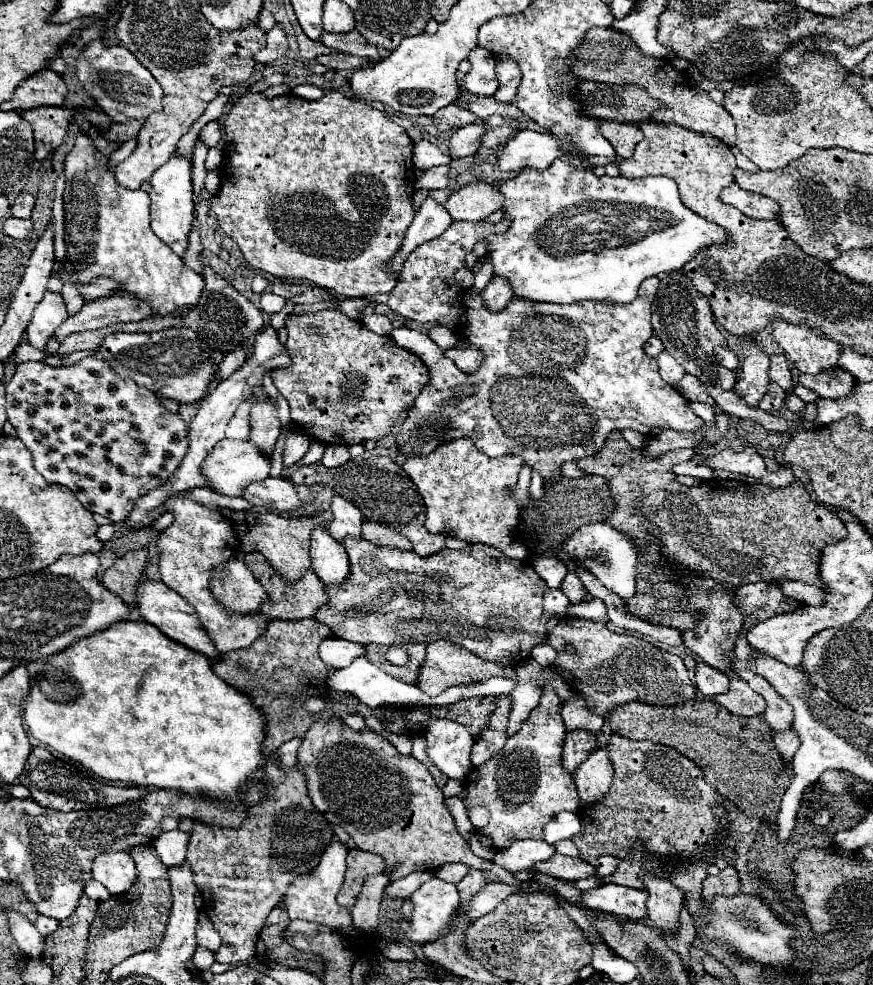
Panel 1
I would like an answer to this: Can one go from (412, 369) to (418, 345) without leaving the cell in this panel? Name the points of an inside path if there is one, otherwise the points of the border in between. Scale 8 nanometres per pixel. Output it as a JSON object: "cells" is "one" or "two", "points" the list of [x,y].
{"cells":"two","points":[[392,339],[393,343],[401,347],[401,349],[406,349],[409,353],[417,355],[429,370],[429,381],[421,389],[421,393],[418,396]]}

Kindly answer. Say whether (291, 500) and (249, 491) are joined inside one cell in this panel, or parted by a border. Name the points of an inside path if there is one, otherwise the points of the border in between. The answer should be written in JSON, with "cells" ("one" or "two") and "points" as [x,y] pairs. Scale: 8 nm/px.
{"cells":"one","points":[[270,496]]}

